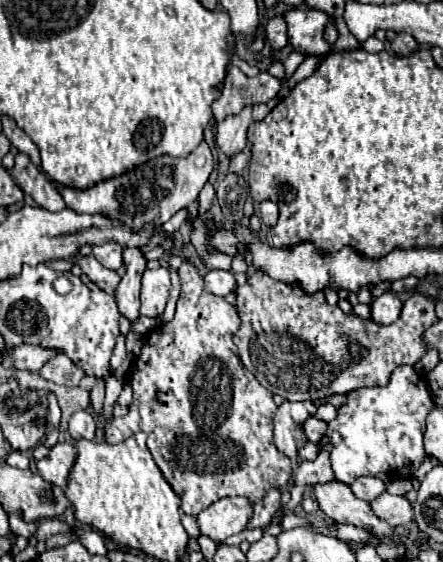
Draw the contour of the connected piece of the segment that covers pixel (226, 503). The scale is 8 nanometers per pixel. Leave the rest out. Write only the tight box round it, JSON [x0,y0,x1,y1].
[197,498,253,544]

